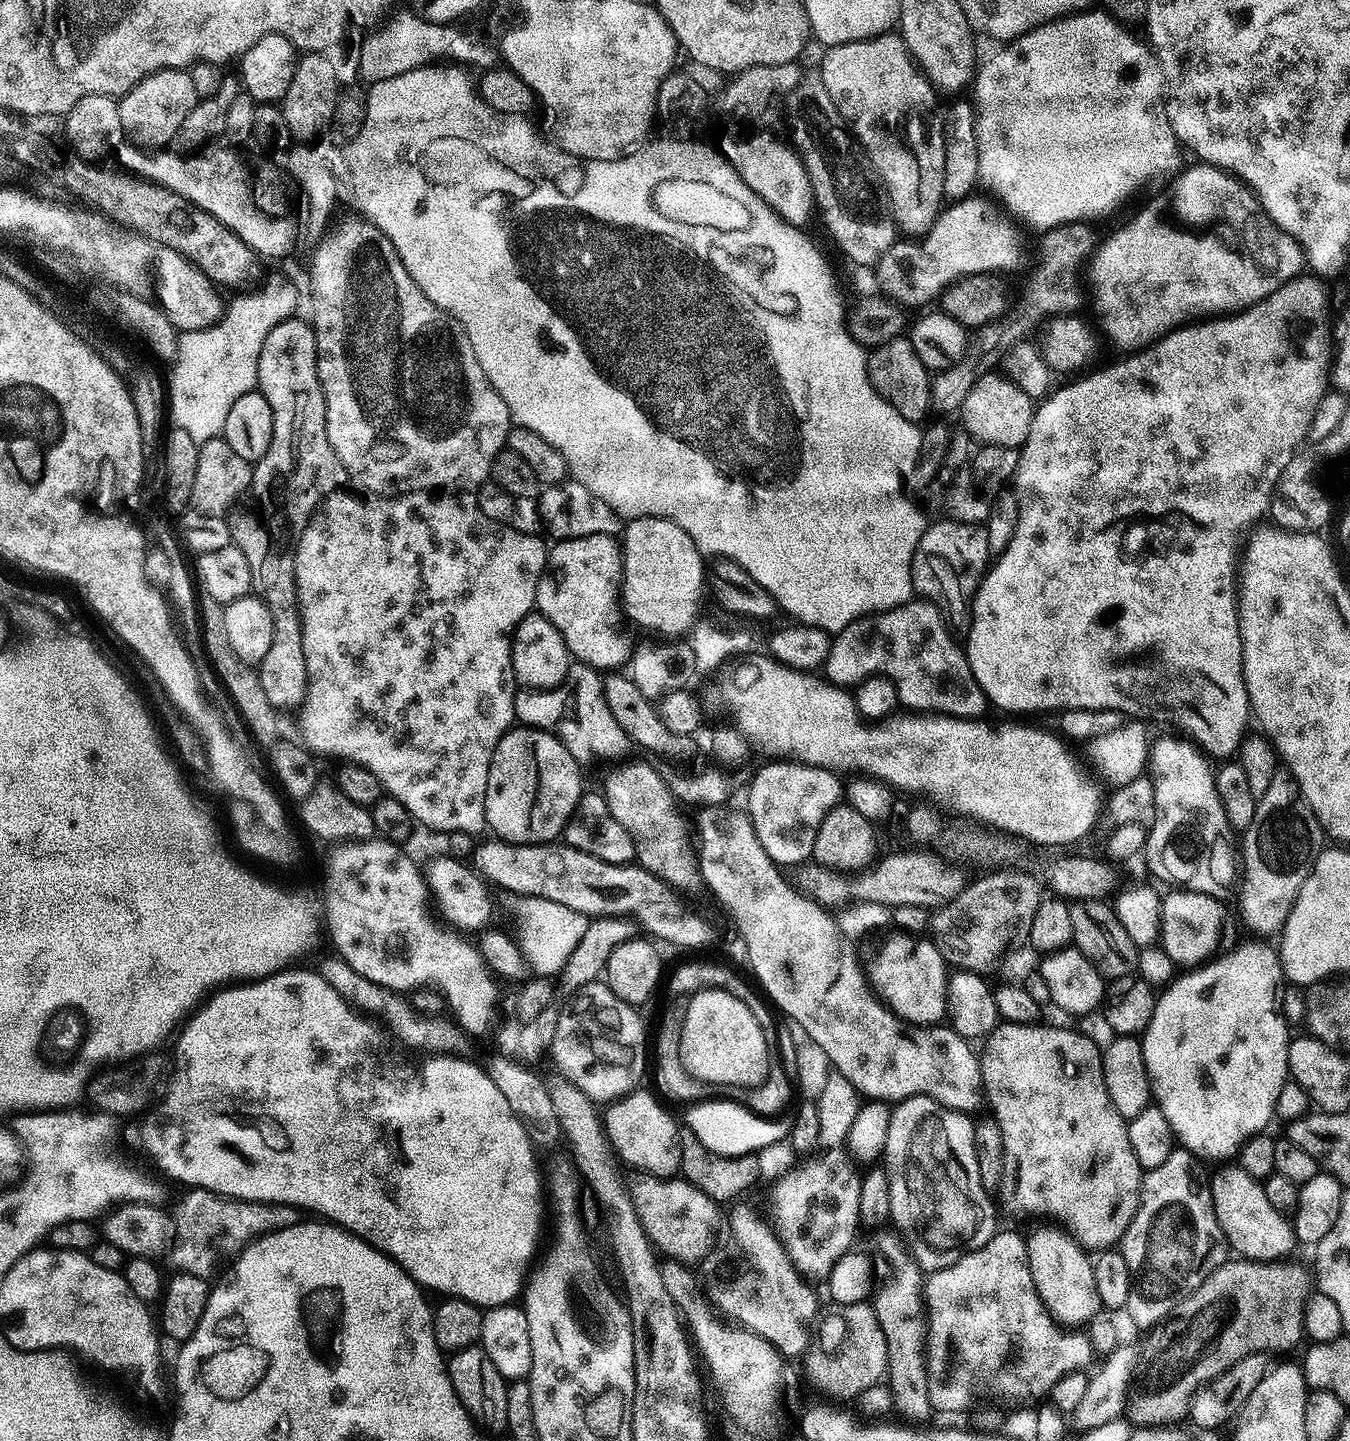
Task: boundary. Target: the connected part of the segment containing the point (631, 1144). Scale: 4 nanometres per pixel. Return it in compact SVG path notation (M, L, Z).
M631 1091L609 1103L602 1112L604 1134L615 1155L621 1161L624 1159L633 1164L633 1169L672 1178L680 1172L680 1128L675 1118L663 1108L665 1105L649 1092Z

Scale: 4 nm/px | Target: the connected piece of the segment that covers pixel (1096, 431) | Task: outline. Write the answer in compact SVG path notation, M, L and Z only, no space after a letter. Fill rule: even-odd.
M1298 275L1290 282L1286 282L1278 290L1274 290L1274 294L1270 294L1265 300L1258 301L1257 304L1252 304L1235 314L1225 315L1223 318L1208 318L1203 322L1189 322L1183 328L1176 328L1173 332L1167 332L1161 340L1156 341L1154 344L1149 344L1147 348L1141 348L1125 355L1128 356L1125 360L1120 360L1117 364L1108 364L1105 368L1100 368L1097 372L1090 373L1089 376L1081 375L1076 378L1081 378L1081 380L1076 380L1073 384L1064 384L1060 389L1057 387L1055 391L1043 397L1035 405L1032 421L1030 422L1030 434L1026 434L1026 442L1019 447L1020 458L1014 477L1014 491L1020 503L1018 530L1014 530L1014 538L1010 538L1010 546L1006 546L1006 550L995 557L994 563L985 571L984 576L981 578L976 596L972 599L972 629L966 633L966 640L968 640L966 651L970 662L970 670L974 674L978 686L982 686L989 705L996 707L997 704L1004 712L1034 712L1050 708L1056 708L1055 710L1081 708L1082 710L1112 710L1129 714L1135 708L1156 708L1152 712L1154 719L1165 720L1166 723L1173 724L1176 728L1181 728L1184 731L1181 733L1191 740L1193 744L1203 749L1209 757L1224 756L1220 758L1232 758L1239 753L1240 742L1249 731L1250 709L1248 706L1248 691L1244 681L1240 615L1236 612L1238 599L1238 548L1235 548L1232 544L1200 543L1207 536L1214 535L1215 532L1220 536L1236 536L1240 531L1243 533L1256 522L1254 520L1258 519L1263 512L1265 515L1272 503L1272 493L1276 491L1278 478L1282 474L1282 470L1286 470L1286 462L1290 462L1290 458L1296 455L1298 449L1305 443L1308 428L1312 425L1314 414L1322 402L1324 393L1329 391L1330 369L1334 361L1334 344L1331 339L1328 341L1328 324L1324 321L1324 315L1328 312L1328 292L1324 289L1324 284L1325 281L1315 275Z

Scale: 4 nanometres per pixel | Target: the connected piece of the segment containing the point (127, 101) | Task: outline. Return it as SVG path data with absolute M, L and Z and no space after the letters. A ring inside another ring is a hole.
M164 68L160 72L152 72L138 81L125 96L119 97L125 137L145 150L160 150L171 145L178 134L178 126L182 126L186 114L194 110L196 101L194 82L187 71Z

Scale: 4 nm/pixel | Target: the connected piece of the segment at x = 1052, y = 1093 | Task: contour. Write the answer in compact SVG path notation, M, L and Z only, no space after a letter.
M1000 1022L983 1041L984 1052L979 1053L982 1092L992 1103L991 1115L1002 1130L1004 1143L1004 1173L1000 1178L998 1200L1008 1212L1016 1216L1049 1216L1049 1221L1055 1222L1073 1240L1077 1240L1085 1250L1103 1250L1119 1245L1124 1238L1124 1231L1130 1226L1134 1214L1140 1205L1140 1186L1142 1169L1138 1158L1134 1158L1134 1150L1130 1146L1128 1125L1123 1116L1114 1110L1114 1102L1110 1102L1110 1094L1106 1094L1106 1078L1102 1074L1102 1048L1096 1045L1077 1030L1072 1028L1047 1028L1044 1022L1035 1024L1010 1024Z

